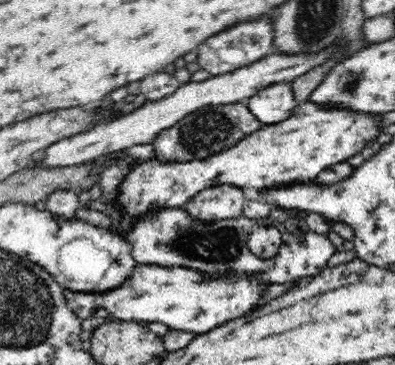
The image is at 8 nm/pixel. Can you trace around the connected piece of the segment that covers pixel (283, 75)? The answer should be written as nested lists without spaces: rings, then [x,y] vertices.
[[[330,47],[320,54],[286,55],[272,52],[265,58],[243,66],[226,74],[221,74],[203,81],[189,81],[181,84],[176,92],[157,101],[148,101],[131,113],[121,114],[118,118],[98,123],[88,131],[59,140],[46,149],[43,162],[39,166],[68,166],[82,164],[109,153],[118,153],[136,144],[151,144],[158,133],[174,126],[183,117],[204,106],[227,105],[246,102],[258,90],[276,83],[290,83],[292,78],[306,74],[308,69],[323,64],[329,58]]]

